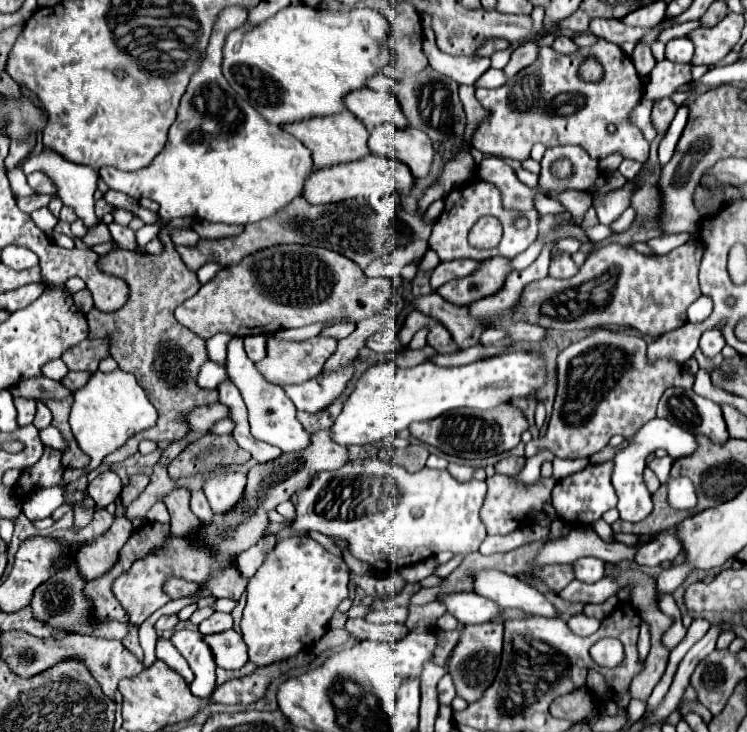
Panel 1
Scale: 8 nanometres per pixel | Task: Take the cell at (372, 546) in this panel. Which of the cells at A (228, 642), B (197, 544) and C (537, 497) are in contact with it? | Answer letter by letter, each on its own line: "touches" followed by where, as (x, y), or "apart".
A: apart
B: touches (314, 476)
C: touches (480, 509)

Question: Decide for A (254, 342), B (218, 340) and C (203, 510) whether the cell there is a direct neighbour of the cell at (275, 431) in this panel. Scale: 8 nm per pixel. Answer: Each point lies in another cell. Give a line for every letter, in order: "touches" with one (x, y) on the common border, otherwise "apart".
A: touches (245, 351)
B: touches (225, 351)
C: apart

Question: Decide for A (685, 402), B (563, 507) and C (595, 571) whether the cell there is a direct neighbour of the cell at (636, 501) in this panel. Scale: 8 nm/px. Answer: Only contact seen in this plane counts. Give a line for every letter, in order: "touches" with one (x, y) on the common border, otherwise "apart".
A: touches (676, 425)
B: touches (613, 485)
C: apart

